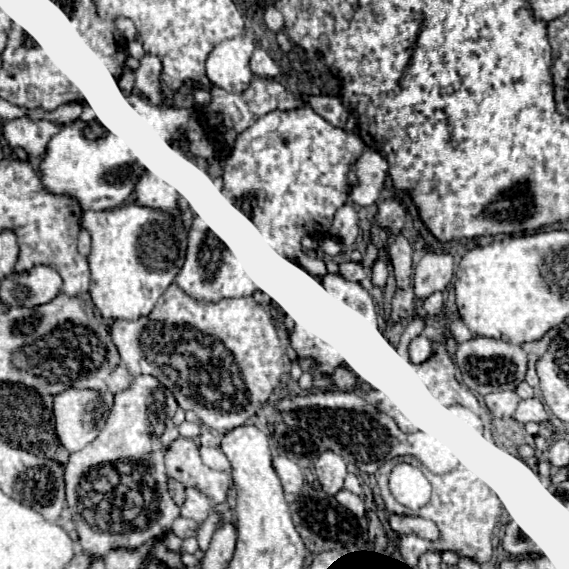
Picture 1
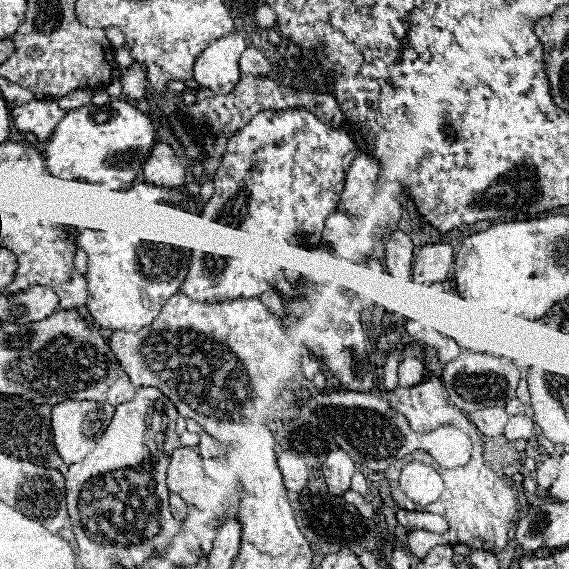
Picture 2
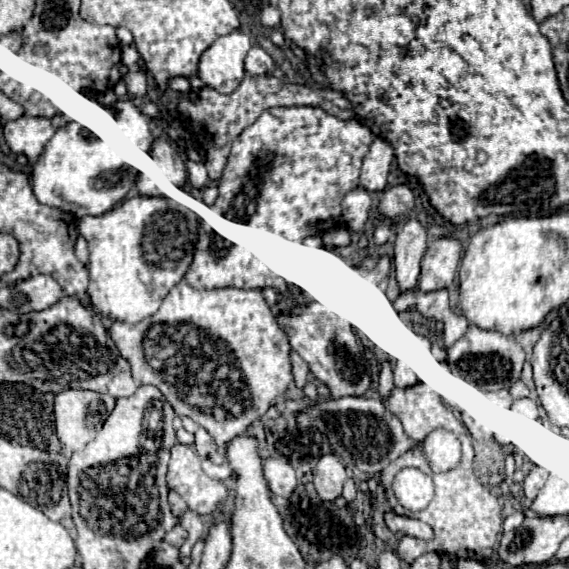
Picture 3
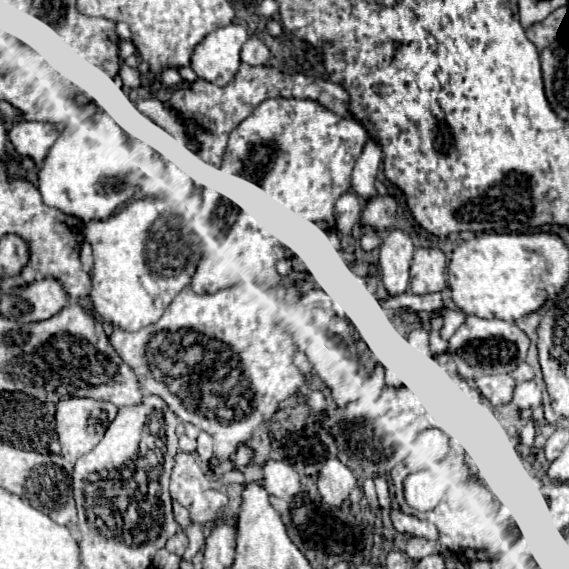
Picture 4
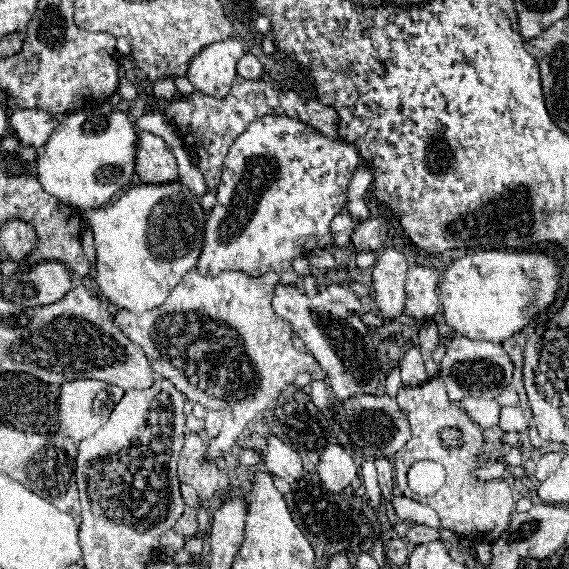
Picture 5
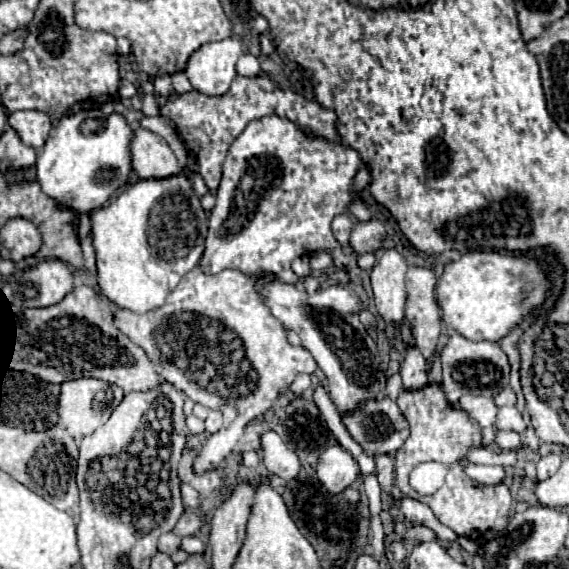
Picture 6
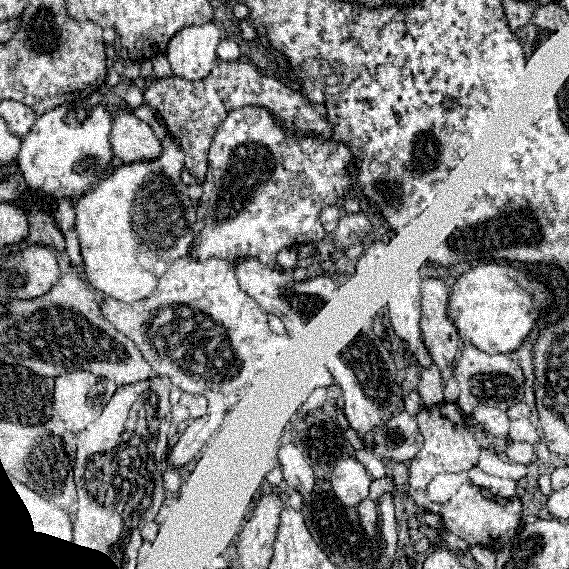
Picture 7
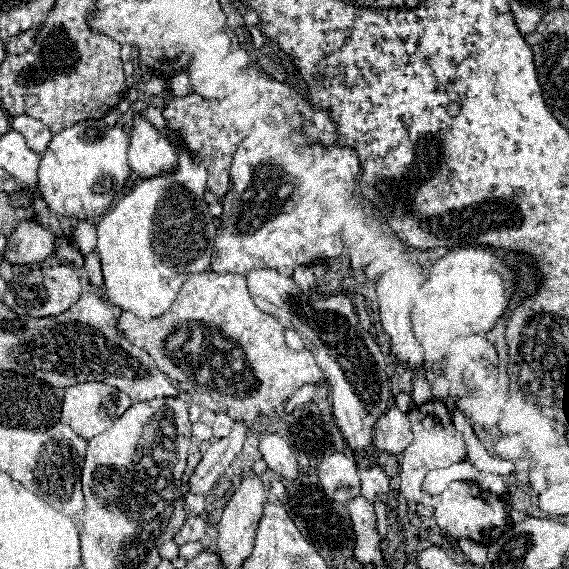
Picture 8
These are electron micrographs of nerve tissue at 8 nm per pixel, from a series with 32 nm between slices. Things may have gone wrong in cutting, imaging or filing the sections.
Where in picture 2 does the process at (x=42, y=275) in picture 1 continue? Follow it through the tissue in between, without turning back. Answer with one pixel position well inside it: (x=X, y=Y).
(x=37, y=303)

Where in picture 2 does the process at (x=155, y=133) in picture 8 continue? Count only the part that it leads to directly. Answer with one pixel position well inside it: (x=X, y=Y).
(x=164, y=169)

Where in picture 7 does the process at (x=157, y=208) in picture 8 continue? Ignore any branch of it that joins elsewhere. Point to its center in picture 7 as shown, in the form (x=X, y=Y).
(x=137, y=221)

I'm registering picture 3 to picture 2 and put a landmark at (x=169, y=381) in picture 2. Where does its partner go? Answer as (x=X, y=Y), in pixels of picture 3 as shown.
(x=166, y=377)

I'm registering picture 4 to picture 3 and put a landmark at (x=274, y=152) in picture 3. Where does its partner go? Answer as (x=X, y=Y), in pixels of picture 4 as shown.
(x=271, y=145)

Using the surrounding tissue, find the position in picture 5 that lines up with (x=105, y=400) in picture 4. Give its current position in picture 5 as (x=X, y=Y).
(x=111, y=382)

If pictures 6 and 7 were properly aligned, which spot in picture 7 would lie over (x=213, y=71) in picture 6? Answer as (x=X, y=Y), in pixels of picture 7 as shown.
(x=194, y=57)

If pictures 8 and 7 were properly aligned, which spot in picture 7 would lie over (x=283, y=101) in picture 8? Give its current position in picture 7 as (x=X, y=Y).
(x=275, y=96)

